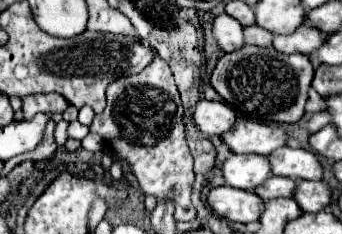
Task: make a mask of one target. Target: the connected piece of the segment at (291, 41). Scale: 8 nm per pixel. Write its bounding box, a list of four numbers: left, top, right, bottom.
[272,25,326,55]

